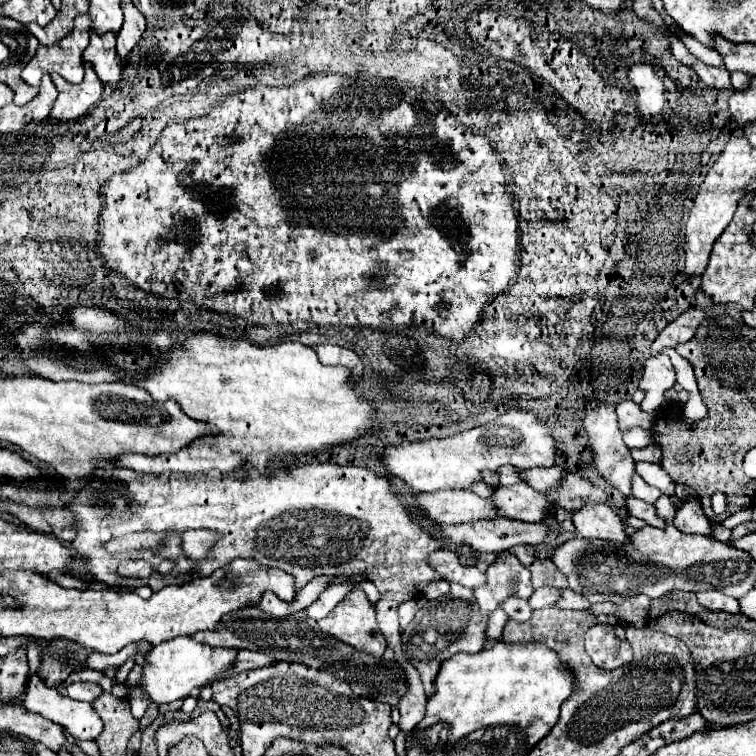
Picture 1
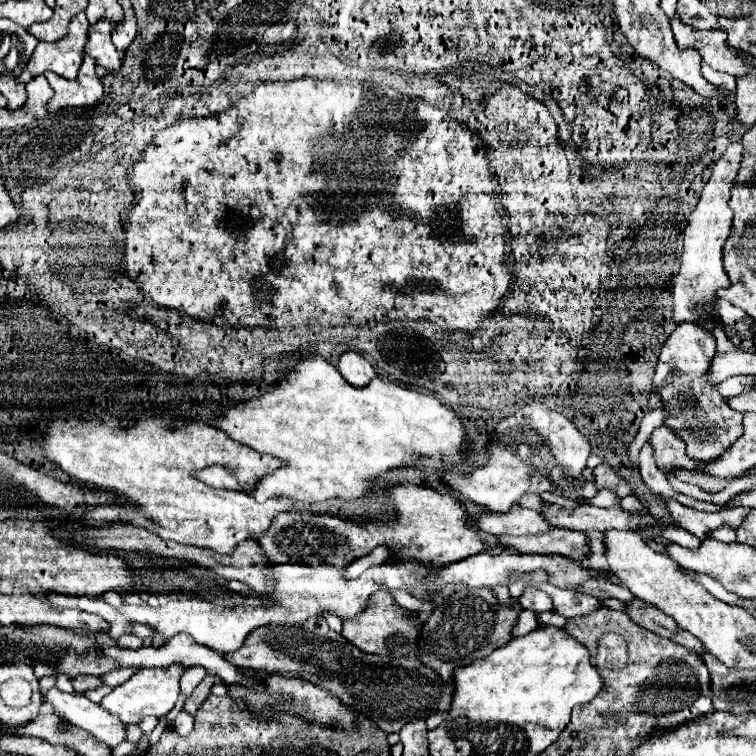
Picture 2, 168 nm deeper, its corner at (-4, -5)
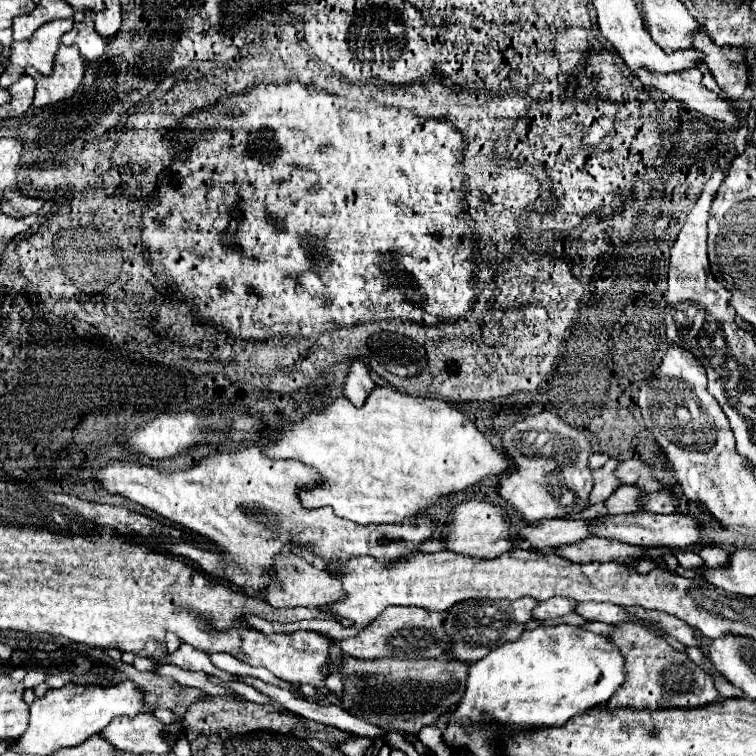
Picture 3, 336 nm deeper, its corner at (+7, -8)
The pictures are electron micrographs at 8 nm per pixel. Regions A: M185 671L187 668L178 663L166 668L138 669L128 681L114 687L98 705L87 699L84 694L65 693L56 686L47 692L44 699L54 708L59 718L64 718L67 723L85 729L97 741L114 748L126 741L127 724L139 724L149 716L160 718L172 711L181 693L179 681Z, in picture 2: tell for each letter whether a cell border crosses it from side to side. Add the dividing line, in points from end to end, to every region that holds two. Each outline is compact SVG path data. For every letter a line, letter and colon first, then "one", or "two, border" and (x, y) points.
A: two, border (99, 703), (101, 708), (115, 714), (126, 724)

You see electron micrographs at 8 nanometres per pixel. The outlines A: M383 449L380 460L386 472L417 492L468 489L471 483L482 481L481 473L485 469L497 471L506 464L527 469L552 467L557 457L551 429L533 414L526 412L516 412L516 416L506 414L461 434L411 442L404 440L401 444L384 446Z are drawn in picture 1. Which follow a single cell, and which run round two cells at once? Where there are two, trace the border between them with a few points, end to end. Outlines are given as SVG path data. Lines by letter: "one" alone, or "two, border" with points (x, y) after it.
A: one

